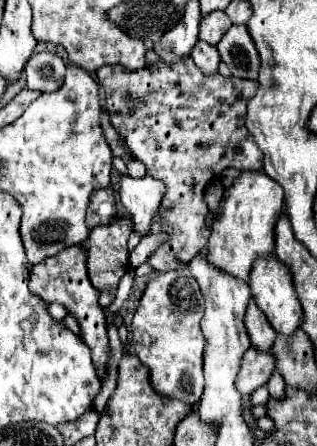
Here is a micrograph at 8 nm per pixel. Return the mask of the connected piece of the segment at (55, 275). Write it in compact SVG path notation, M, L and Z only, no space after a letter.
M68 248L68 252L60 252L60 256L50 256L48 260L44 260L44 264L32 266L30 290L32 290L32 294L40 296L46 304L50 304L50 302L62 304L68 310L68 314L72 314L78 320L80 336L92 350L96 374L102 380L108 370L110 344L108 344L108 334L106 334L106 316L98 304L98 292L96 292L96 288L92 288L92 284L88 284L88 272L84 268L84 250Z

